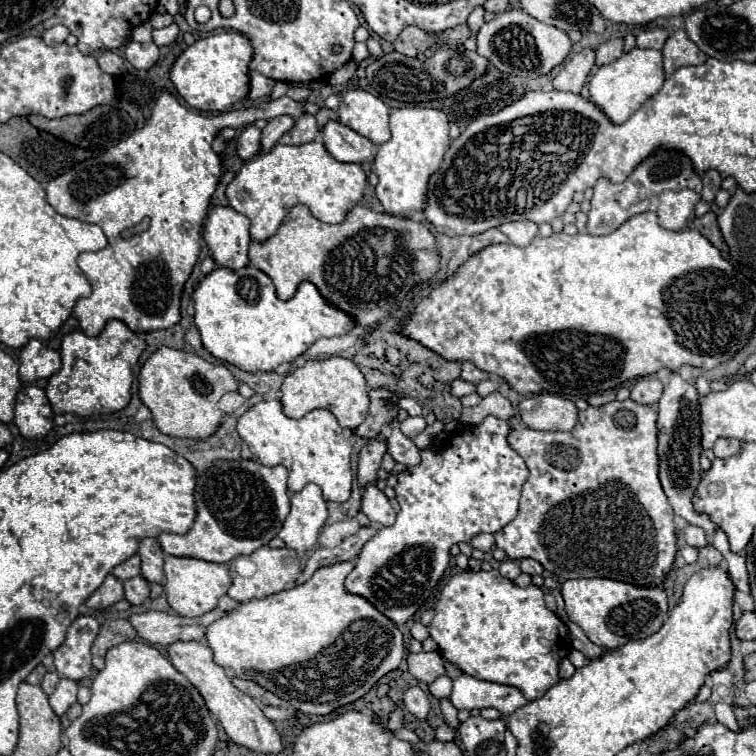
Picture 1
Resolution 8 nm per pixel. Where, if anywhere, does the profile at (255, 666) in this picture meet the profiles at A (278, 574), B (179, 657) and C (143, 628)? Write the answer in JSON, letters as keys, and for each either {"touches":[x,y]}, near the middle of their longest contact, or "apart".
{"A":{"touches":[267,595]},"B":{"touches":[213,658]},"C":{"touches":[212,623]}}

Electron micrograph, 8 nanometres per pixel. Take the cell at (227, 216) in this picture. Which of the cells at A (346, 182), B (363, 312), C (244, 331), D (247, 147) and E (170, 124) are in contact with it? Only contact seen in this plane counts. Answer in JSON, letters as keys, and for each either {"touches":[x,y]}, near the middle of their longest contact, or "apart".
{"A":{"touches":[246,217]},"B":{"touches":[248,250]},"C":{"touches":[233,269]},"D":"apart","E":{"touches":[205,220]}}

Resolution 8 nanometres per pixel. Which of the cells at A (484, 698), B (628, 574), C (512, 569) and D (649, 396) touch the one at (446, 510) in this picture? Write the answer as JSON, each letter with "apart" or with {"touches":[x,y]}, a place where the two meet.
{"A":"apart","B":{"touches":[522,484]},"C":"apart","D":"apart"}

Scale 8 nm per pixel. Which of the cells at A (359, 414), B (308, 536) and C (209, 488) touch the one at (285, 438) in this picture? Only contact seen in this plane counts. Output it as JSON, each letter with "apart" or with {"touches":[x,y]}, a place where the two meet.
{"A":{"touches":[308,412]},"B":{"touches":[317,486]},"C":{"touches":[276,465]}}

